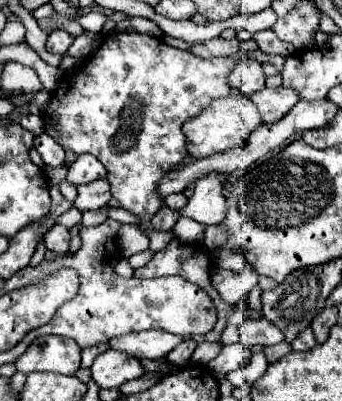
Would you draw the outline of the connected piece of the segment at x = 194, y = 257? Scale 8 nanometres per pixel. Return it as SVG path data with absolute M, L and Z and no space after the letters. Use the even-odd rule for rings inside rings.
M173 239L171 245L167 245L165 249L157 251L157 253L153 255L153 259L151 259L145 267L141 267L141 269L135 271L135 275L141 277L141 279L151 279L151 277L161 277L161 275L179 275L179 277L189 279L191 283L199 285L199 287L213 299L215 309L217 309L217 325L215 325L215 329L209 331L207 335L201 335L201 337L197 339L199 343L201 343L201 341L219 341L221 331L225 329L227 319L229 319L229 307L227 307L225 301L219 297L217 289L211 285L211 265L213 265L211 253L205 249L205 245L201 245L201 247L199 247L199 245L187 245L187 243L181 243L179 239ZM193 247L195 247L195 249L193 249Z

